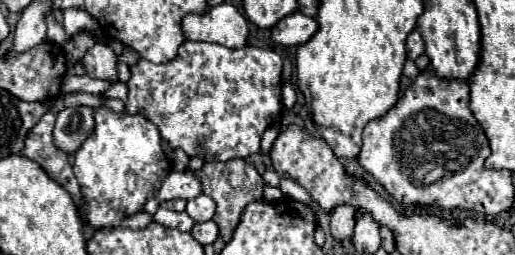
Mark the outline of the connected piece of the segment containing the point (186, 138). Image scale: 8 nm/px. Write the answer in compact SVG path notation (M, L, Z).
M185 41L179 47L179 55L169 61L169 63L161 63L155 65L143 57L137 59L137 63L129 65L131 71L131 79L127 81L127 89L129 95L125 99L125 111L123 113L131 113L131 115L145 115L151 123L155 123L159 127L161 137L173 147L173 149L183 149L189 157L201 157L205 163L211 161L231 161L231 159L247 159L249 155L255 155L259 151L259 143L261 143L261 135L263 131L275 123L283 111L283 103L281 103L281 69L283 69L283 59L273 51L273 49L259 49L259 47L241 47L241 49L227 49L223 45L213 45L213 43L201 43L201 41Z

